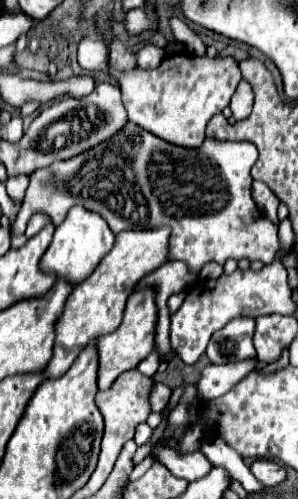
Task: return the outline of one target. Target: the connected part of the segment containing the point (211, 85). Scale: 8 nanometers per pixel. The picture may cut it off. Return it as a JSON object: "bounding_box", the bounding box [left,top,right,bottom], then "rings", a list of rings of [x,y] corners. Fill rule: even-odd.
{"bounding_box":[110,52,242,148],"rings":[[[186,52],[176,56],[168,54],[154,70],[136,68],[134,72],[116,72],[110,68],[110,72],[120,84],[122,102],[130,122],[142,126],[166,142],[188,148],[202,144],[208,120],[228,106],[238,82],[242,80],[234,56],[206,58]]]}

